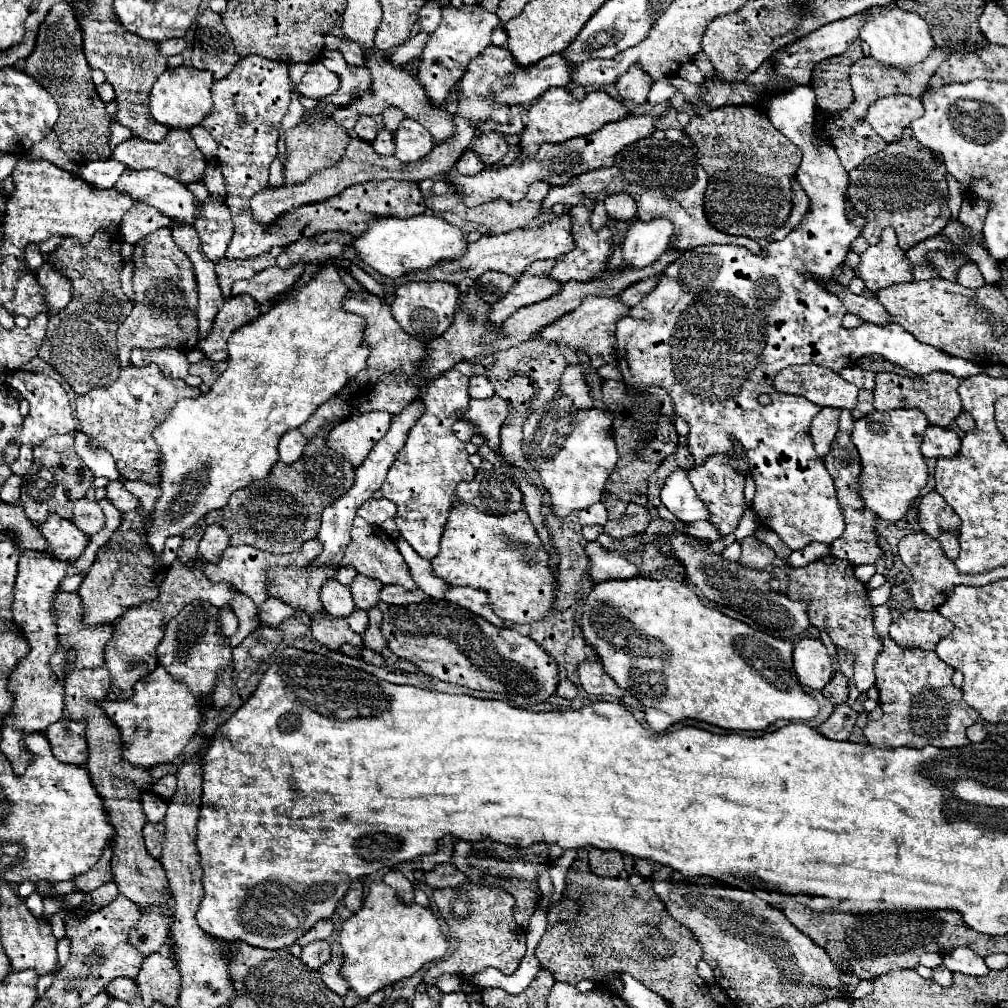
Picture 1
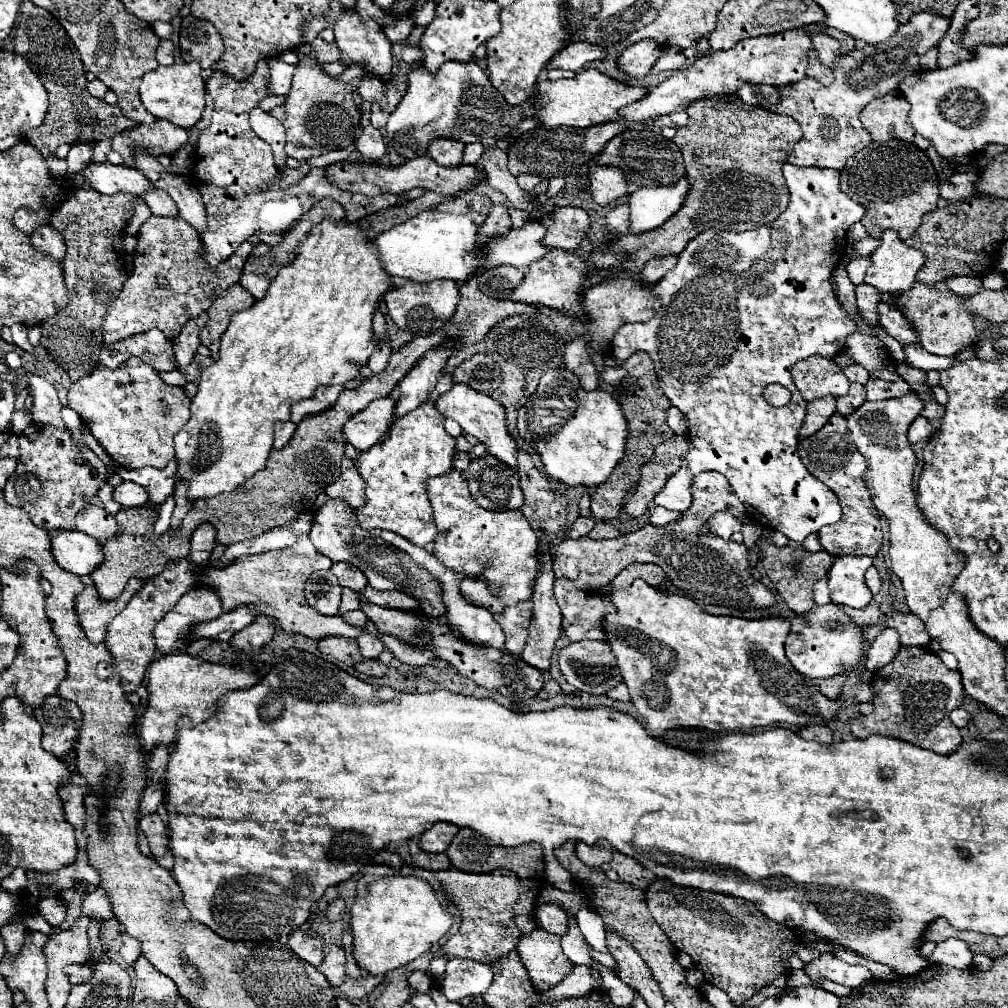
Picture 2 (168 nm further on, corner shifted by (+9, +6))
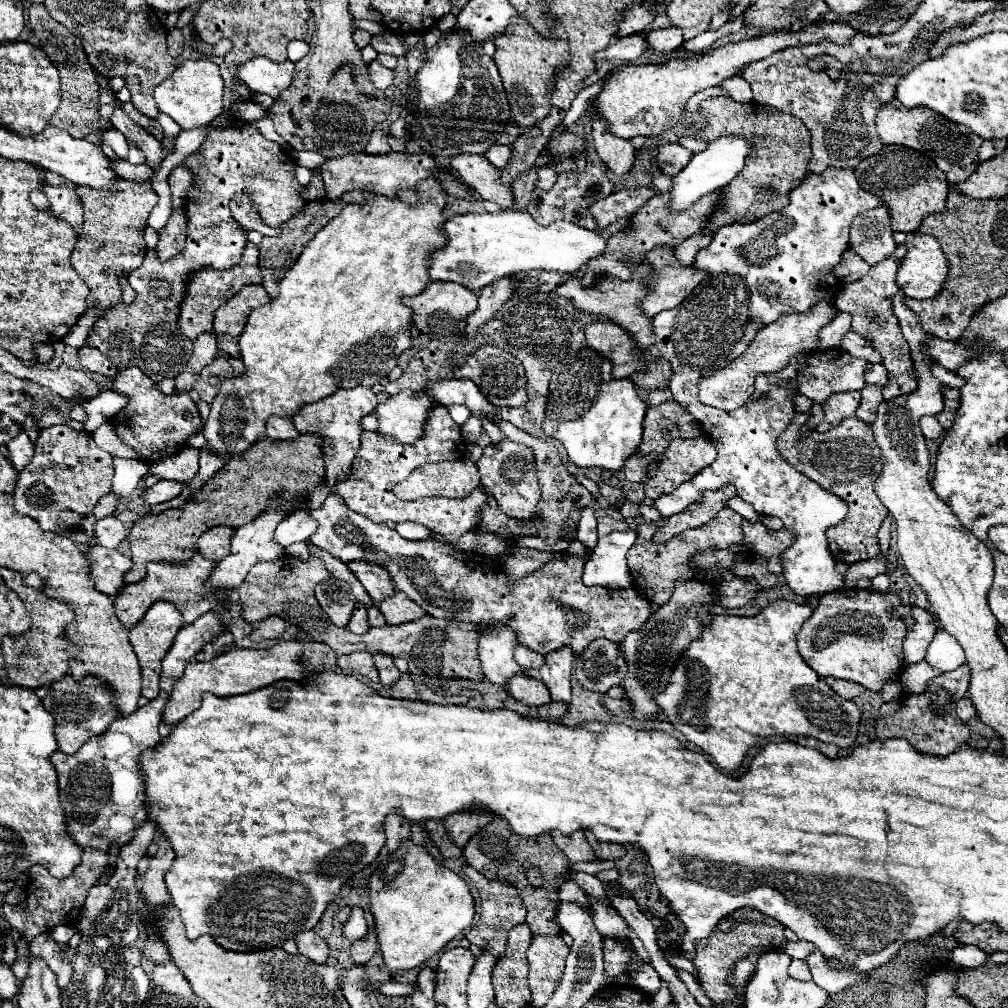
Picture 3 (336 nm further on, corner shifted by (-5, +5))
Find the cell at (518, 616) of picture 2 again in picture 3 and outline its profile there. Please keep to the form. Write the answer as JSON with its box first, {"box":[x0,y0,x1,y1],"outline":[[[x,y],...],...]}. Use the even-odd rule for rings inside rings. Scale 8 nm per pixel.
{"box":[310,493,650,655],"outline":[[[330,493],[318,509],[310,509],[310,515],[318,523],[318,529],[310,539],[314,545],[344,563],[364,559],[386,567],[394,577],[396,589],[406,593],[428,615],[492,627],[510,627],[524,647],[542,655],[562,647],[570,647],[574,655],[580,655],[594,639],[620,643],[650,615],[650,601],[632,587],[586,587],[582,583],[582,559],[572,555],[554,553],[550,563],[540,567],[540,571],[532,571],[528,579],[508,583],[508,575],[504,575],[502,569],[472,569],[444,543],[434,539],[402,539],[394,529],[376,525],[364,515],[350,511],[336,493]]]}

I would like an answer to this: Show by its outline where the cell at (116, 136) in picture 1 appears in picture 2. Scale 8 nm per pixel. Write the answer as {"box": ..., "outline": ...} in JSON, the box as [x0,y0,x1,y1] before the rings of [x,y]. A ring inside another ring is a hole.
{"box":[92,139,112,162],"outline":[[[105,139],[97,142],[92,154],[92,161],[94,162],[104,162],[107,160],[107,155],[112,151],[112,140]]]}

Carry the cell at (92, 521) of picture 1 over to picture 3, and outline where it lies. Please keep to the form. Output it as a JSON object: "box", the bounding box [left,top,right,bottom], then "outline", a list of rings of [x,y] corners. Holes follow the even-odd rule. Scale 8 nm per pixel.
{"box":[94,517,126,549],"outline":[[[104,517],[94,527],[96,543],[108,549],[116,549],[126,539],[126,527],[116,517]]]}

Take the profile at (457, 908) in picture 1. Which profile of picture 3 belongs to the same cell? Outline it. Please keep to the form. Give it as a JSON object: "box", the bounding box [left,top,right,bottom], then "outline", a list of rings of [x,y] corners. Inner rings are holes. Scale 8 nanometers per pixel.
{"box":[466,881,526,959],"outline":[[[488,881],[488,897],[482,897],[482,911],[480,911],[480,919],[466,931],[466,939],[474,945],[478,945],[480,949],[490,947],[496,955],[496,959],[500,959],[504,955],[506,949],[506,941],[508,941],[508,931],[520,923],[524,923],[526,917],[526,909],[522,905],[522,899],[518,895],[518,889],[510,883],[504,881]]]}

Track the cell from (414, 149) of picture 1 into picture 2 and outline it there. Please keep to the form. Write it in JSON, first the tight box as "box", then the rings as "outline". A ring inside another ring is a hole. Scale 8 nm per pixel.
{"box":[386,62,510,160],"outline":[[[446,62],[436,74],[418,66],[408,76],[408,90],[386,124],[388,144],[412,160],[426,154],[426,146],[436,136],[450,136],[464,144],[492,144],[510,132],[510,106],[492,86],[486,72],[476,62]]]}

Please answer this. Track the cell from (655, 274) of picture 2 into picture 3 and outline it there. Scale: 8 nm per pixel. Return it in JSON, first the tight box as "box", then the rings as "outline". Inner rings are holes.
{"box":[676,231,712,263],"outline":[[[700,231],[700,233],[692,235],[690,239],[686,239],[684,243],[680,243],[680,245],[676,247],[676,259],[678,259],[680,263],[692,263],[694,257],[696,257],[696,253],[698,253],[702,247],[706,247],[706,245],[710,243],[710,239],[712,239],[712,235],[706,233],[706,231]]]}

